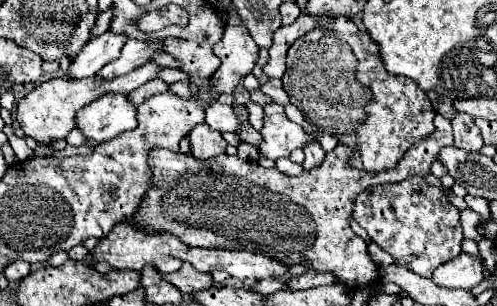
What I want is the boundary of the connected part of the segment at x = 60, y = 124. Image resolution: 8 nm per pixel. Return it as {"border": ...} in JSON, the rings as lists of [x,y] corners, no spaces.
{"border":[[[147,62],[147,64],[135,68],[133,72],[125,74],[125,76],[111,78],[111,80],[101,80],[99,76],[83,78],[83,80],[51,78],[51,80],[39,84],[37,88],[33,88],[27,96],[23,96],[17,102],[17,122],[19,122],[21,130],[25,134],[29,134],[31,138],[35,138],[35,142],[39,142],[39,144],[47,144],[47,142],[51,142],[55,138],[67,138],[67,134],[75,128],[75,114],[83,104],[99,98],[103,92],[129,94],[135,88],[139,88],[141,84],[155,80],[161,74],[161,70],[163,70],[163,66],[159,66],[155,62]]]}

